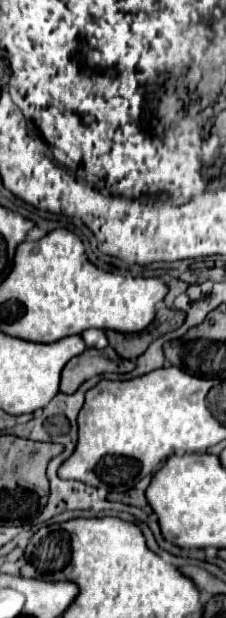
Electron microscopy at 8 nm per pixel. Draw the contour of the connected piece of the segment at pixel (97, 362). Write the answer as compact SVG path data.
M107 347L103 351L99 349L87 349L85 353L73 357L61 375L61 391L63 393L75 393L81 383L87 379L113 371L117 373L117 353Z

